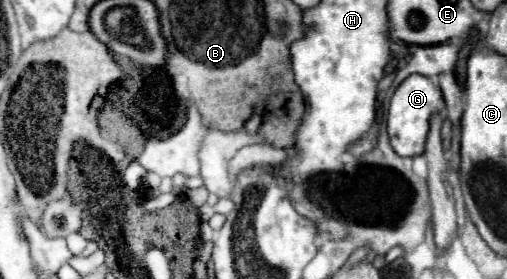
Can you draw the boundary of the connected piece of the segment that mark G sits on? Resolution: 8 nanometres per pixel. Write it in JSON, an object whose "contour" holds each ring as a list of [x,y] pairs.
{"contour":[[[410,75],[392,95],[390,107],[388,107],[388,137],[394,151],[402,157],[414,157],[422,155],[426,147],[426,137],[430,131],[430,117],[434,113],[440,113],[446,109],[444,95],[440,87],[430,79],[422,75]]]}

